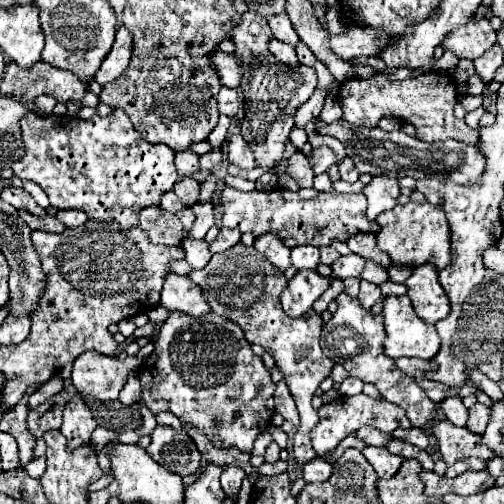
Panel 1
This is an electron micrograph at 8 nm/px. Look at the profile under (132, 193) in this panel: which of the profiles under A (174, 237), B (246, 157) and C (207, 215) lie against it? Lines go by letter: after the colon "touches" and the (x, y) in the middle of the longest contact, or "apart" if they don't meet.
A: touches (145, 208)
B: apart
C: apart

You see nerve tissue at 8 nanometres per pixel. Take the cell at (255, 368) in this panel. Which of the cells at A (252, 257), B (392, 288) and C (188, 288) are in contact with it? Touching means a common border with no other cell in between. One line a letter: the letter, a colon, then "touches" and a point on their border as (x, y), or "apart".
A: touches (235, 323)
B: apart
C: touches (190, 314)

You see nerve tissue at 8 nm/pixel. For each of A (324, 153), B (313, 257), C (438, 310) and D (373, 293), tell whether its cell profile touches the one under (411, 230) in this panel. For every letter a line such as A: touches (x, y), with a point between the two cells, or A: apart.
A: apart
B: apart
C: touches (426, 263)
D: apart

